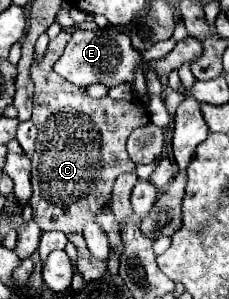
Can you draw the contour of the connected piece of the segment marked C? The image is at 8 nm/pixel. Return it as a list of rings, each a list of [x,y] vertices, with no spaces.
[[[62,30],[54,40],[50,40],[46,56],[42,62],[34,62],[30,68],[30,78],[34,82],[34,112],[32,112],[32,122],[38,128],[36,136],[36,150],[32,154],[32,210],[34,218],[38,220],[42,232],[46,230],[60,230],[66,234],[66,238],[78,248],[78,272],[90,282],[100,278],[106,272],[106,262],[96,260],[82,238],[82,228],[86,222],[92,222],[92,216],[96,214],[96,208],[102,208],[110,200],[112,184],[116,176],[124,172],[132,172],[134,164],[130,156],[126,154],[126,140],[130,132],[138,126],[146,126],[150,122],[148,112],[134,102],[134,100],[112,100],[110,96],[94,100],[88,96],[86,88],[76,86],[62,76],[58,76],[52,66],[64,52],[64,46],[70,40],[70,32]]]

